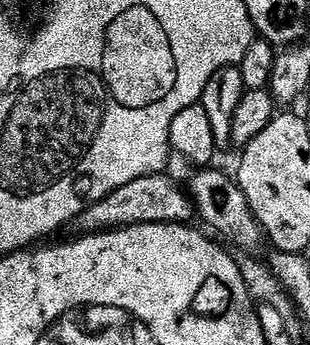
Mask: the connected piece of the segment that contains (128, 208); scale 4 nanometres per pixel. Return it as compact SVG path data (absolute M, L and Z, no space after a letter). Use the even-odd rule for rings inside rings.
M168 172L152 173L143 179L131 179L124 187L111 191L99 203L87 207L81 213L79 225L85 233L103 233L110 229L123 229L127 225L146 225L147 223L163 223L179 225L194 220L193 201L186 190L177 181L169 178Z

